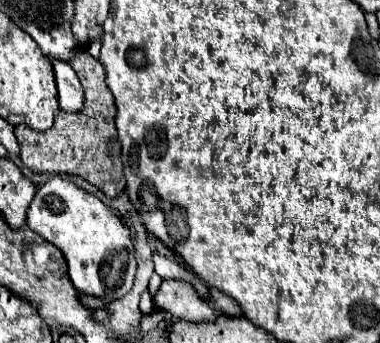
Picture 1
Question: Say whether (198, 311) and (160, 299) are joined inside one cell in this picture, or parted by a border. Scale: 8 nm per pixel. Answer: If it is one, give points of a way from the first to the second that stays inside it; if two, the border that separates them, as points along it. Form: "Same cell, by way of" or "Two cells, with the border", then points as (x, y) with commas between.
Same cell, by way of (179, 303)

